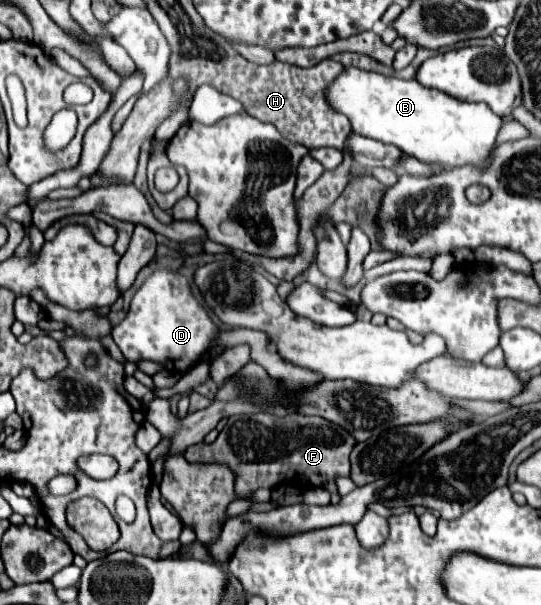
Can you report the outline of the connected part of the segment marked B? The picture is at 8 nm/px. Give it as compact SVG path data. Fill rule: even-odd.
M354 66L344 68L344 72L338 74L328 84L328 88L324 90L324 96L330 104L330 108L334 108L334 112L340 112L350 120L352 132L366 136L366 138L380 140L384 144L394 144L402 152L412 154L426 164L442 164L448 168L460 168L464 164L484 166L488 154L494 150L494 140L502 126L500 116L496 116L482 102L462 102L440 90L424 88L416 80L402 80L396 76L366 72L366 70L360 70Z

